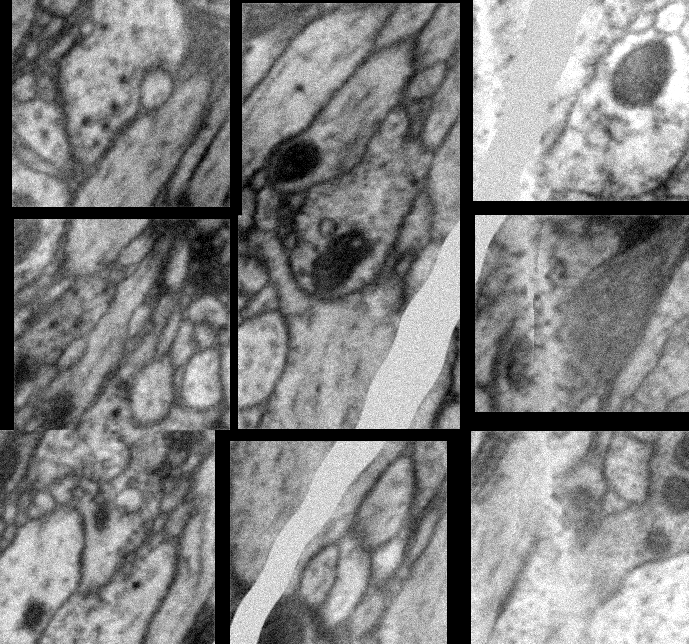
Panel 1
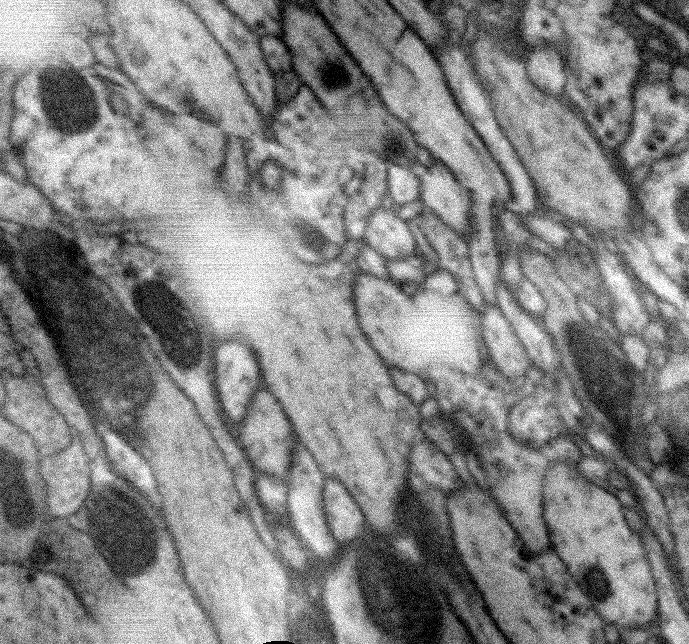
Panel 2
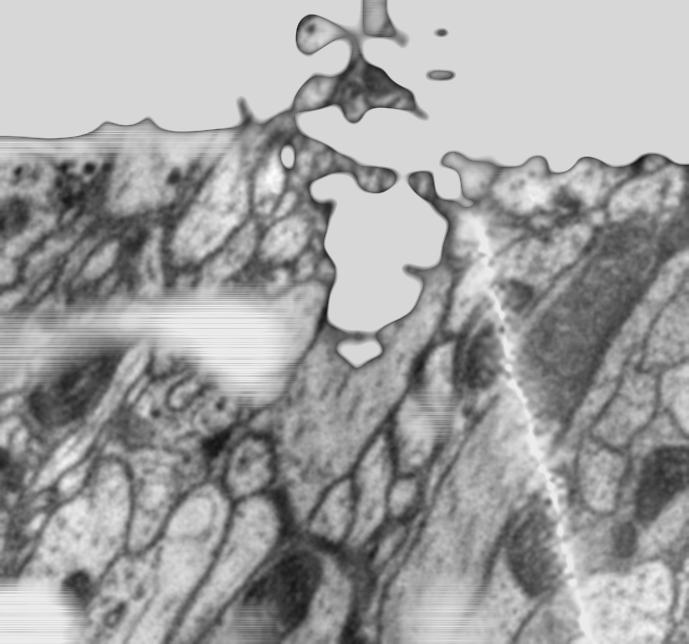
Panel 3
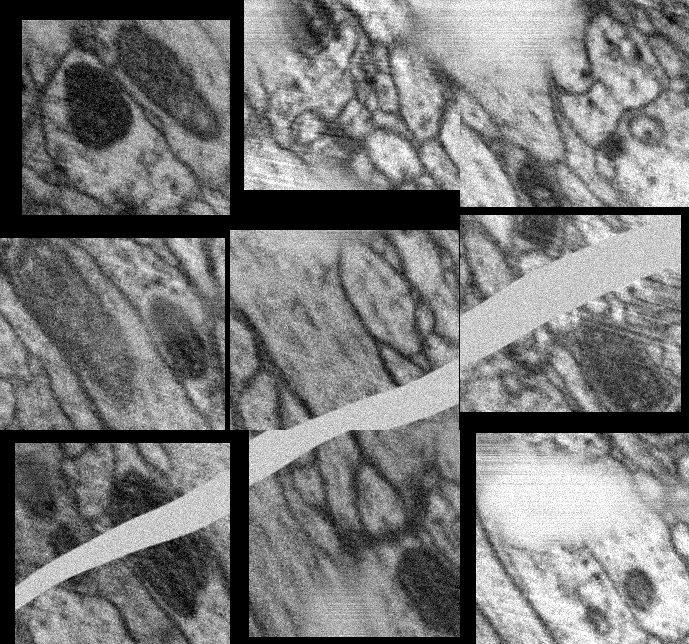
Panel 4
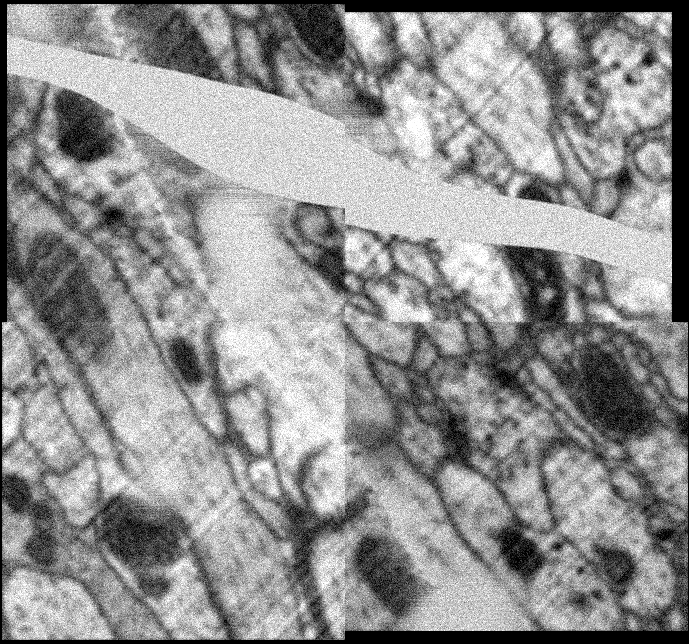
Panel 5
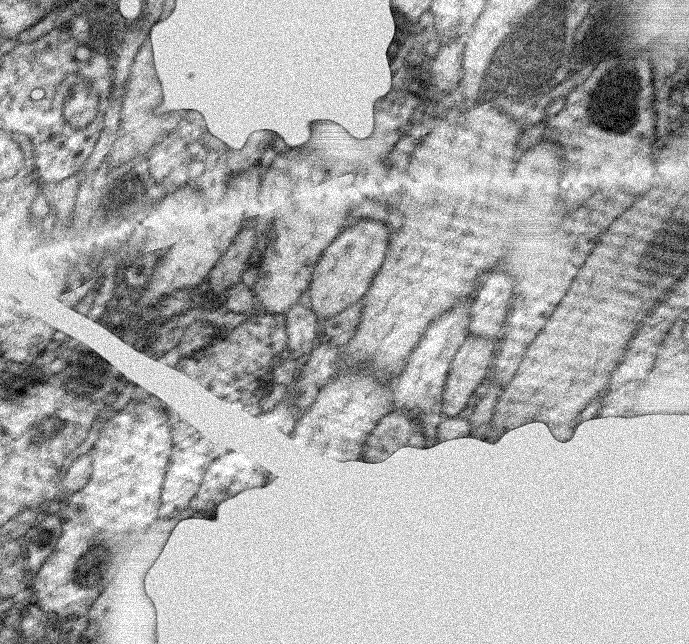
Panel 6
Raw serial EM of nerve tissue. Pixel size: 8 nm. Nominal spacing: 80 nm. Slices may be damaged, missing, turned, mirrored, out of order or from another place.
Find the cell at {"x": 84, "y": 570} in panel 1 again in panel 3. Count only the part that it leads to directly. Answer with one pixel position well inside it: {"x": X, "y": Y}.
{"x": 177, "y": 458}

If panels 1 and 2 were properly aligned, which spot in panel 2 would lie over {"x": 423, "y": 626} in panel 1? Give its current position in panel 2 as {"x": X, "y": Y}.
{"x": 238, "y": 574}

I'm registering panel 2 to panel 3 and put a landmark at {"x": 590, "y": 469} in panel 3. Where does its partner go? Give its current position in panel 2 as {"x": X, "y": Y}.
{"x": 74, "y": 472}

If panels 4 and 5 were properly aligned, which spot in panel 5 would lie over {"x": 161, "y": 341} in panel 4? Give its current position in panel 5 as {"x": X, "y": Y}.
{"x": 164, "y": 355}

